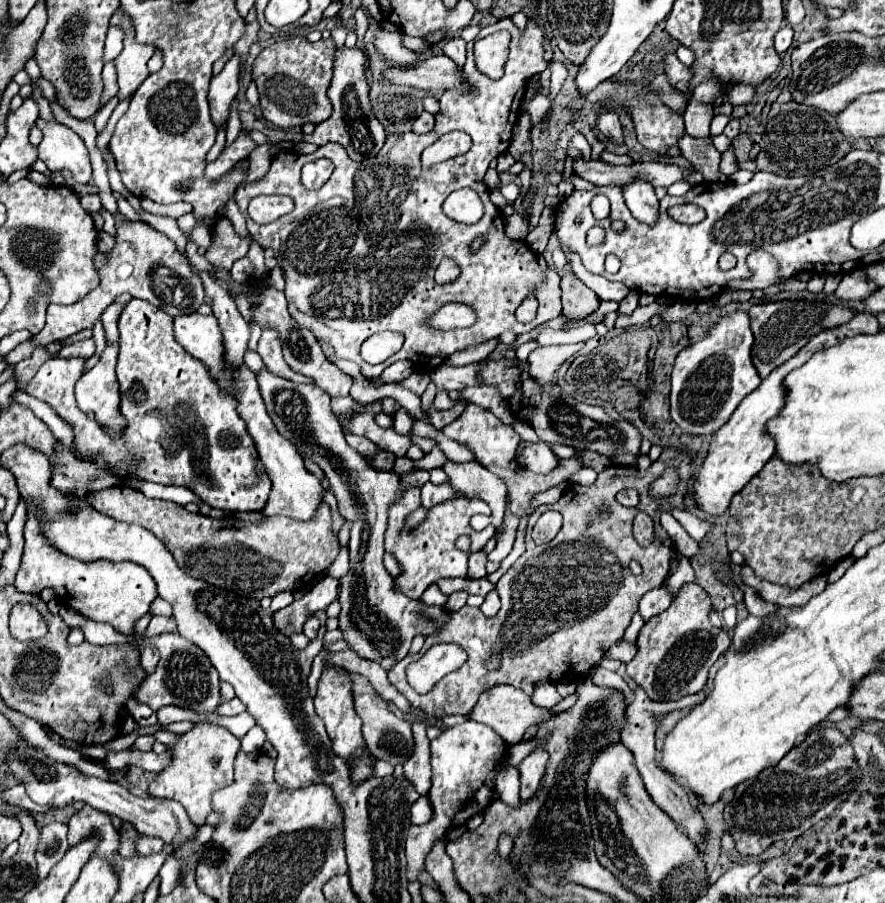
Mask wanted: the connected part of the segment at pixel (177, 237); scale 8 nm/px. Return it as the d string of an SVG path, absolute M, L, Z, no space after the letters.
M128 196L128 202L134 206L134 210L142 216L142 220L146 220L152 228L156 228L158 232L162 232L162 234L166 234L172 242L176 242L176 246L178 246L178 250L184 250L186 248L186 236L182 234L182 230L178 228L178 224L176 224L176 220L174 218L164 218L164 216L154 216L154 214L148 214L148 212L144 212L142 208L140 208L140 204L138 204L138 198L136 196Z

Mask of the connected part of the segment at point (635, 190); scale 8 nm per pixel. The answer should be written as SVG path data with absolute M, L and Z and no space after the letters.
M634 180L624 188L624 200L632 216L640 222L654 224L658 218L658 198L654 194L654 186L646 180Z

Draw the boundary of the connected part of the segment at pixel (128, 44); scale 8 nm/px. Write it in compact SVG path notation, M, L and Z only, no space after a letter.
M118 8L112 16L112 24L118 24L124 28L124 50L116 58L116 70L118 70L118 98L130 96L146 78L148 78L148 66L146 62L154 54L152 46L142 46L134 42L134 26L130 26L130 18L120 18L122 10Z

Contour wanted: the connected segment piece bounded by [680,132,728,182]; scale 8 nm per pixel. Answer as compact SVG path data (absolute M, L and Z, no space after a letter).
M684 132L684 136L680 138L680 152L698 172L702 172L704 180L708 182L728 180L726 176L720 174L720 152L714 148L710 138L698 140Z

